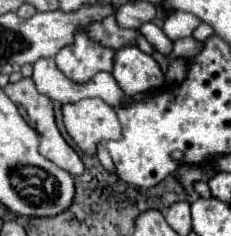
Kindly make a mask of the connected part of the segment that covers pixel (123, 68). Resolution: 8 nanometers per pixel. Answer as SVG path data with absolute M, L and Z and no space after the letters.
M123 47L117 51L113 77L129 97L159 89L165 81L157 61L137 47Z

